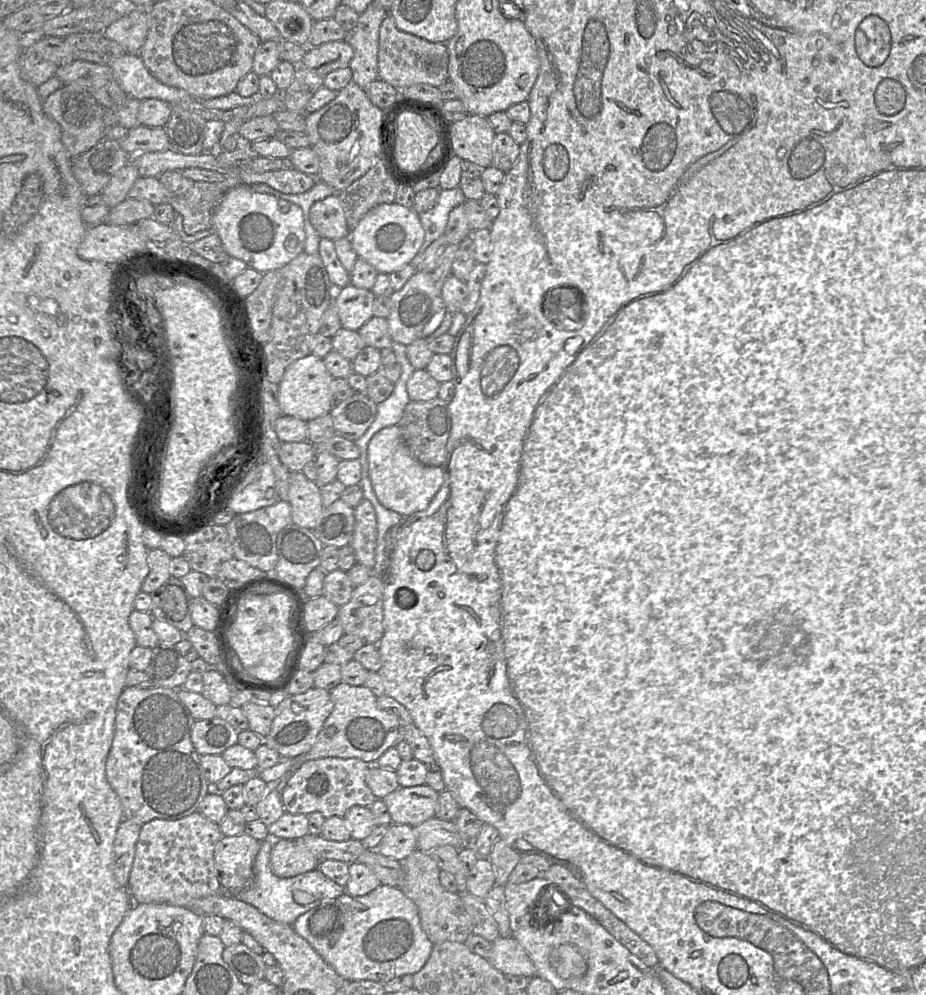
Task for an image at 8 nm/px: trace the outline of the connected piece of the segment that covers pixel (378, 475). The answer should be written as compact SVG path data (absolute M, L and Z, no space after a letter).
M398 425L376 432L368 443L369 478L379 502L402 516L425 510L444 482L442 466L429 466L417 460L405 445Z

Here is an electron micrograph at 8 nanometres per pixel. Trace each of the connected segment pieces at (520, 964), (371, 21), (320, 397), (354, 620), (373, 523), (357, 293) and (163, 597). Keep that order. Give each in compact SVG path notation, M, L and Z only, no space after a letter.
M512 936L492 942L488 961L504 975L533 978L537 970L525 949Z
M373 4L360 14L353 32L348 33L348 43L353 48L353 58L349 67L352 71L352 81L366 89L378 78L378 48L380 26L389 9L380 4Z
M310 353L294 361L288 366L278 384L281 414L297 417L304 421L329 414L334 406L331 392L332 379L333 377L324 365L323 358Z
M373 575L356 585L352 597L338 609L345 634L354 634L367 644L378 644L383 635L383 581Z
M363 499L354 508L354 518L350 545L354 550L356 563L373 568L377 546L377 521L371 502Z
M348 284L335 290L334 302L337 306L342 328L357 331L373 314L375 295L371 290Z
M170 577L151 595L152 618L166 622L186 634L192 627L192 597L179 578Z

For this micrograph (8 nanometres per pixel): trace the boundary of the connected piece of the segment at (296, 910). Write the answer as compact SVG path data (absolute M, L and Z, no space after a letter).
M274 839L261 842L259 852L253 865L253 877L250 885L235 895L229 895L245 903L252 904L257 910L269 918L292 925L303 913L314 908L323 898L337 898L345 892L345 887L325 876L319 868L299 874L292 878L279 878L270 868L270 854Z

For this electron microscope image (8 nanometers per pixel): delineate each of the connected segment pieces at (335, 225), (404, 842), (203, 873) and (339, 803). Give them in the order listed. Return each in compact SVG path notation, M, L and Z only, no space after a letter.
M338 194L315 202L310 208L309 219L320 238L337 240L349 236L350 231Z
M391 824L377 851L395 860L403 860L417 849L415 827L406 824Z
M199 811L178 820L153 819L143 824L128 880L134 904L190 907L197 899L218 894L214 849L222 836L219 824Z
M325 757L304 762L293 771L283 789L285 812L306 815L320 812L325 818L329 818L344 817L347 810L355 805L370 807L376 797L365 781L369 766L358 758Z

